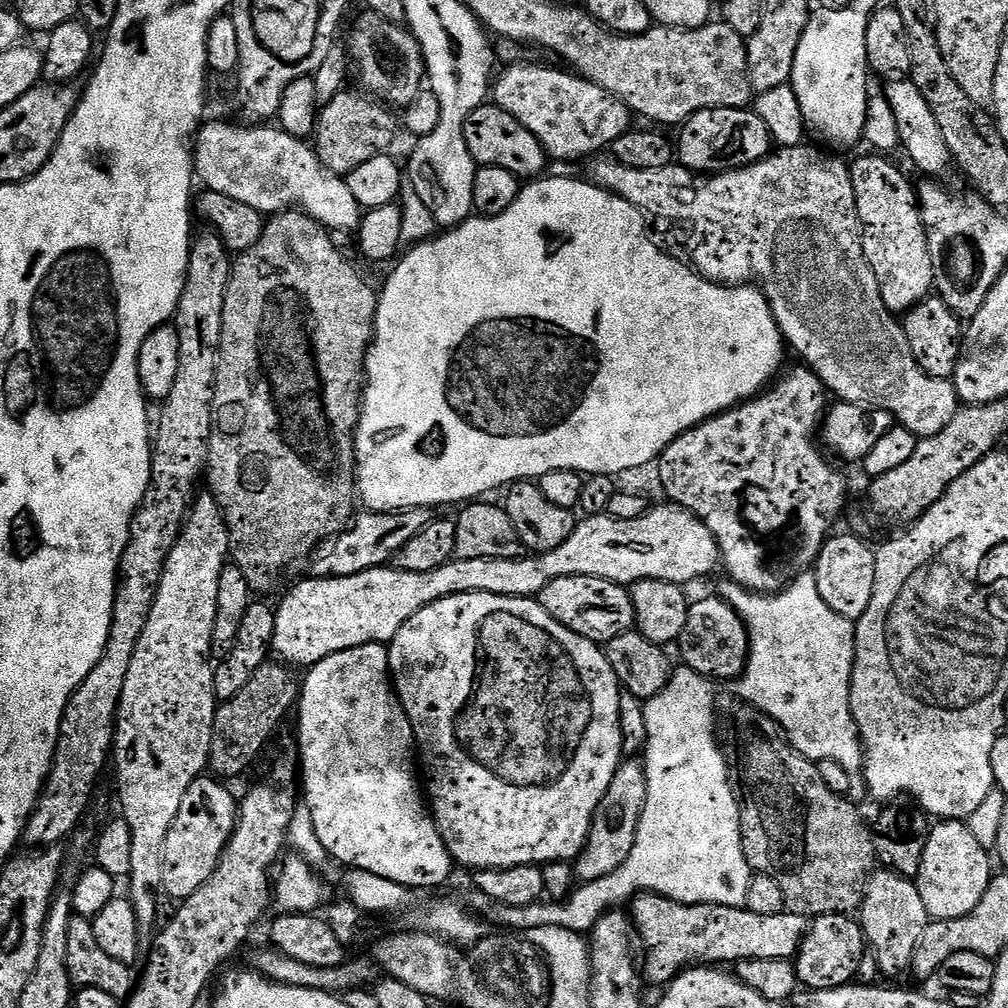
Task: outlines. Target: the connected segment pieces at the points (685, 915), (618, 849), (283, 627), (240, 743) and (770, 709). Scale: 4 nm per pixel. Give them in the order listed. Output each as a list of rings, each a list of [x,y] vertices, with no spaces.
[[[642,892],[633,896],[630,915],[642,949],[643,979],[661,986],[671,984],[693,966],[728,966],[737,960],[758,958],[792,960],[800,950],[810,923],[809,917],[787,910],[763,916],[749,912],[747,907],[683,904],[658,892]]]
[[[636,758],[625,759],[594,814],[588,842],[574,861],[577,881],[589,884],[598,878],[606,878],[606,874],[614,874],[614,870],[618,870],[622,862],[630,858],[630,850],[634,850],[634,838],[638,834],[638,822],[644,812],[647,789],[643,763]]]
[[[663,502],[649,507],[638,518],[629,520],[615,520],[610,515],[603,514],[581,519],[577,523],[574,534],[558,546],[558,550],[550,550],[539,554],[528,554],[519,560],[499,560],[498,558],[466,558],[465,560],[452,559],[438,570],[426,570],[426,574],[404,572],[395,566],[371,568],[362,574],[349,576],[330,576],[327,578],[307,578],[297,586],[293,592],[284,596],[281,604],[275,605],[276,621],[274,622],[274,638],[270,648],[276,652],[285,665],[295,666],[300,670],[307,670],[312,665],[330,658],[330,654],[350,650],[354,646],[367,644],[387,645],[418,614],[418,610],[426,610],[434,602],[442,598],[450,598],[454,594],[498,594],[499,596],[527,596],[539,597],[542,589],[554,578],[563,576],[593,576],[606,578],[615,584],[631,586],[639,580],[661,580],[681,586],[688,586],[691,580],[700,580],[711,574],[721,563],[720,547],[710,534],[710,530],[693,512],[679,508],[677,504]]]
[[[265,662],[254,670],[254,678],[234,694],[234,698],[223,701],[216,709],[212,745],[208,755],[208,768],[217,777],[240,776],[260,756],[276,727],[288,716],[288,711],[297,707],[300,698],[301,681],[297,673],[283,663]]]
[[[811,571],[803,572],[799,578],[792,581],[787,588],[783,588],[781,592],[773,592],[765,594],[762,592],[750,592],[741,584],[733,584],[725,582],[724,585],[718,589],[720,599],[728,601],[728,605],[740,615],[742,622],[748,631],[748,665],[744,667],[744,674],[738,681],[739,699],[746,704],[753,704],[755,708],[759,708],[774,721],[775,724],[780,725],[783,735],[786,737],[792,747],[798,749],[802,755],[808,760],[819,762],[822,760],[829,760],[830,762],[838,762],[838,766],[842,766],[842,770],[846,770],[850,778],[850,796],[853,801],[860,802],[860,799],[865,799],[866,785],[864,783],[863,775],[861,775],[864,767],[864,745],[860,743],[860,732],[856,729],[856,723],[852,717],[852,711],[848,705],[850,698],[850,686],[852,685],[852,667],[856,661],[856,626],[853,621],[842,618],[842,614],[834,614],[834,610],[830,610],[830,606],[826,606],[826,602],[822,602],[822,594],[818,594],[818,582],[815,575]]]

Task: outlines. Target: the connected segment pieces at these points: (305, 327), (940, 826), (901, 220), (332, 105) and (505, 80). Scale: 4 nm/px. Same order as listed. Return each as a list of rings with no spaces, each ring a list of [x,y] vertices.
[[[289,210],[273,215],[265,223],[264,233],[253,248],[248,248],[235,257],[232,277],[228,279],[226,302],[222,314],[222,342],[216,371],[214,390],[214,422],[208,447],[206,484],[212,497],[224,514],[228,527],[228,551],[231,563],[246,574],[246,582],[253,593],[272,592],[280,584],[284,568],[296,564],[300,559],[311,557],[322,542],[340,535],[354,519],[358,508],[356,490],[356,428],[360,425],[360,413],[364,398],[364,358],[372,342],[376,326],[377,293],[352,269],[353,265],[334,250],[334,242],[328,237],[329,229],[299,210]]]
[[[958,820],[933,823],[926,850],[922,850],[922,866],[914,878],[929,917],[932,920],[949,920],[970,914],[970,910],[982,902],[982,894],[986,894],[992,881],[994,869],[991,859],[989,849],[983,848],[978,838],[974,838],[967,823]]]
[[[880,154],[851,161],[854,182],[856,216],[862,229],[862,246],[866,262],[878,278],[878,290],[886,310],[893,314],[909,312],[914,306],[933,295],[936,275],[928,249],[928,229],[925,228],[918,207],[918,192],[891,164],[891,159]]]
[[[345,90],[338,93],[318,112],[314,151],[324,167],[337,174],[353,172],[358,166],[362,166],[362,162],[370,162],[370,158],[385,155],[396,136],[396,128],[398,132],[397,117],[395,120],[391,116],[393,113],[385,105],[356,92]]]
[[[516,64],[494,80],[494,103],[506,110],[529,134],[544,147],[553,161],[584,160],[595,157],[603,150],[611,149],[612,143],[633,127],[633,113],[614,94],[602,90],[593,80],[583,80],[571,71],[559,72],[556,68],[543,68],[540,64]]]

